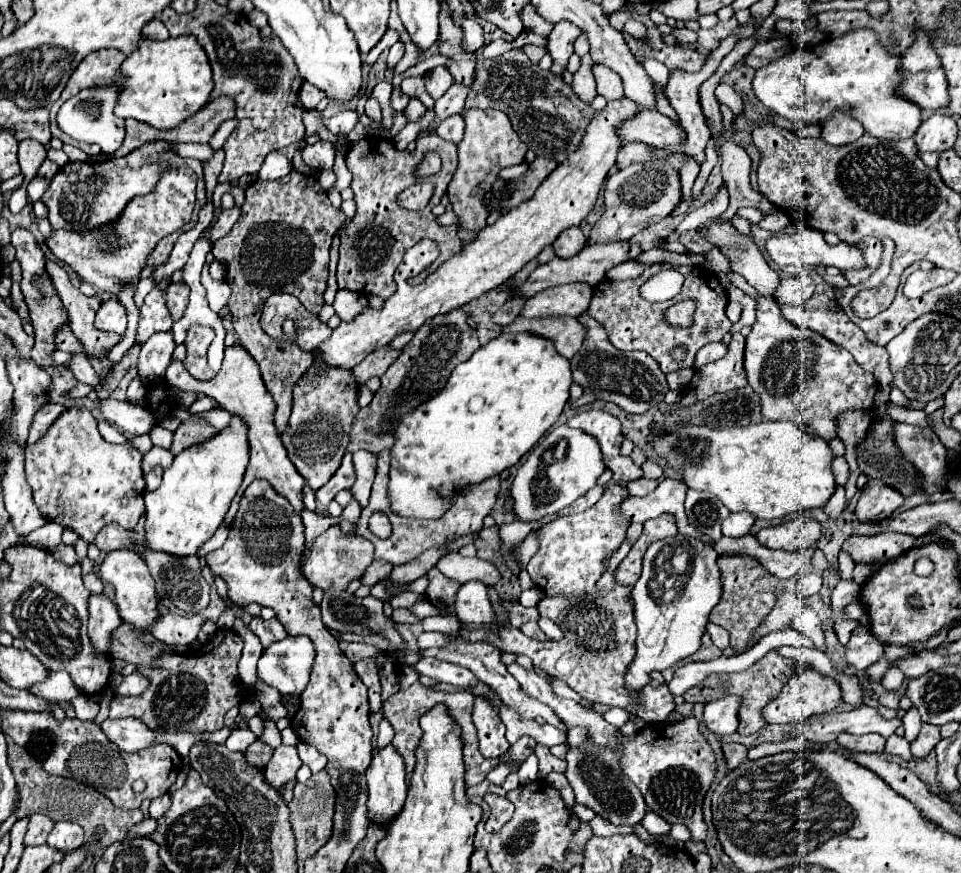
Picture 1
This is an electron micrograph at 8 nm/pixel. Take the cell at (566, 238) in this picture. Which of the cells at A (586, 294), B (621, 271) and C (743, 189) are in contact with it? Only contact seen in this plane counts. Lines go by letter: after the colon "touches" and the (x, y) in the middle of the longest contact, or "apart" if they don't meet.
A: apart
B: apart
C: apart

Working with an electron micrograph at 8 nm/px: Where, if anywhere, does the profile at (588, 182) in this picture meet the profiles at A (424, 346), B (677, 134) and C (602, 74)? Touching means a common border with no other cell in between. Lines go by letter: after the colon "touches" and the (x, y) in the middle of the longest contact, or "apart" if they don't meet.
A: touches (437, 315)
B: touches (625, 122)
C: touches (615, 99)

